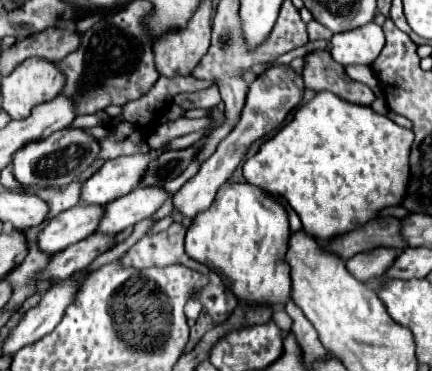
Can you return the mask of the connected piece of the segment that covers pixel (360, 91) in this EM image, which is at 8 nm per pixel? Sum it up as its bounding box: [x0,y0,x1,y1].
[302,50,376,106]

